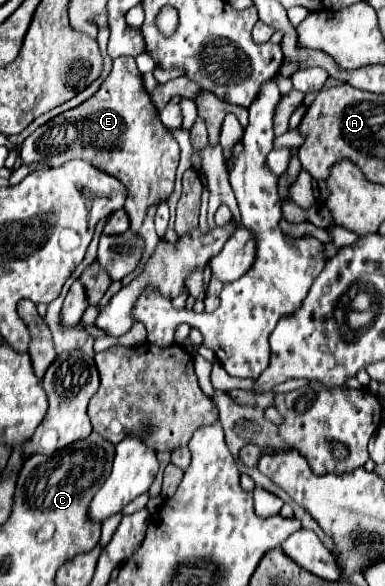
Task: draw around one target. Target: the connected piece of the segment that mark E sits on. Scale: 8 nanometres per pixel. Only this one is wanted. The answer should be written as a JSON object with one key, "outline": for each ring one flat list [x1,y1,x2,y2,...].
{"outline":[[115,58,109,78,93,98,55,116,37,128,21,146,23,164,41,162,57,168,73,158,81,158,99,170,113,174,123,186,127,186,125,210,131,218,131,230,139,230,151,204,167,200,173,192,179,144,161,124,159,112,143,86,135,58]]}

